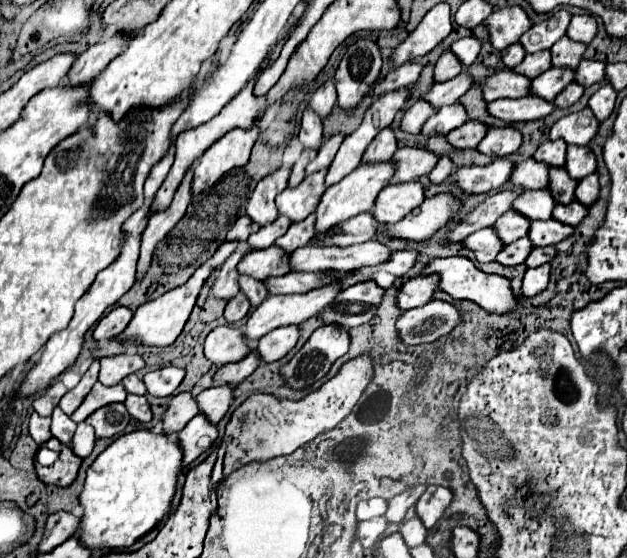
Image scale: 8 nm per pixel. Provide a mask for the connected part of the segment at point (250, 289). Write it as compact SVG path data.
M247 275L239 277L239 287L241 287L241 293L247 295L247 299L251 301L253 307L257 307L259 303L263 303L267 299L267 295L269 295L269 291L267 291L267 287L265 287L263 281L257 281L257 279L247 277Z

